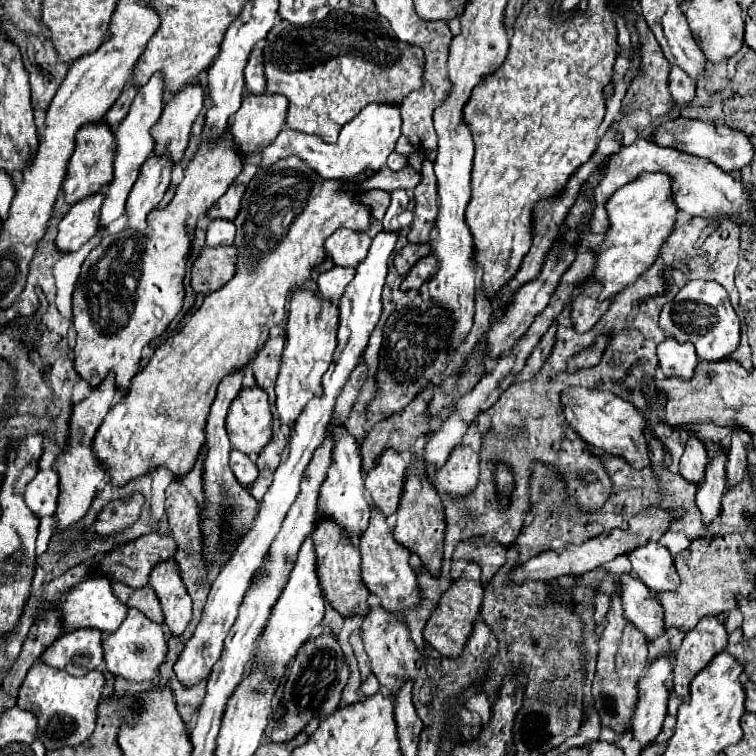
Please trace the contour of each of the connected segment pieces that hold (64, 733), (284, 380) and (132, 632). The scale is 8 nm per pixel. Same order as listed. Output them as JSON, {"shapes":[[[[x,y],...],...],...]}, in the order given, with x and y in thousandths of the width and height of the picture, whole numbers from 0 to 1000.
{"shapes":[[[[50,870],[40,884],[32,905],[24,915],[24,934],[40,939],[50,950],[50,979],[61,992],[77,992],[85,987],[101,987],[111,981],[127,960],[127,934],[135,923],[138,894],[132,886],[116,889],[111,897],[98,897],[85,886],[74,886]]],[[[392,384],[384,397],[381,429],[378,429],[378,460],[373,468],[373,487],[365,505],[365,540],[370,561],[389,566],[389,558],[405,540],[410,526],[426,521],[426,495],[437,487],[447,437],[447,402],[431,399],[423,392]]],[[[177,804],[169,807],[169,815],[161,823],[161,828],[153,836],[143,839],[143,844],[138,844],[135,852],[140,865],[140,884],[151,894],[164,894],[175,902],[206,899],[206,894],[212,892],[212,881],[217,878],[222,865],[222,847],[212,828],[206,823],[198,823],[185,807]]]]}

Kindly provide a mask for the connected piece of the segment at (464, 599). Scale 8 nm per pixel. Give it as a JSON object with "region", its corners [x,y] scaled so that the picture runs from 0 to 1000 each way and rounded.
{"region":[[[619,746],[614,759],[598,772],[598,778],[593,783],[587,783],[577,810],[569,815],[569,820],[561,831],[563,849],[574,860],[579,860],[585,868],[603,870],[606,865],[611,865],[614,852],[627,833],[627,820],[635,810],[638,791],[640,791],[640,778],[638,778],[638,767],[635,767],[635,749],[632,746]]]}

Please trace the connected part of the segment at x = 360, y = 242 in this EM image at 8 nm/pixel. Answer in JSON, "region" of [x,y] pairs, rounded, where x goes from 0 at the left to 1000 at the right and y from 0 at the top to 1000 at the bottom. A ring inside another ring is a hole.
{"region":[[[444,304],[434,317],[431,317],[431,333],[442,344],[444,352],[460,352],[471,354],[479,341],[484,341],[489,331],[489,312],[484,307],[468,307],[468,304]]]}

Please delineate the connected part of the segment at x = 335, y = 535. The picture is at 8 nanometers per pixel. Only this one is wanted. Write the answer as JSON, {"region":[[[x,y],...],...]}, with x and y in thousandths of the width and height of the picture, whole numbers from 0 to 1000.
{"region":[[[423,690],[415,704],[418,717],[418,735],[421,735],[421,765],[426,783],[437,802],[455,817],[468,815],[484,815],[489,810],[487,804],[487,778],[481,775],[476,765],[476,730],[471,722],[466,722],[460,714],[452,714],[450,698],[442,696],[442,690]]]}

